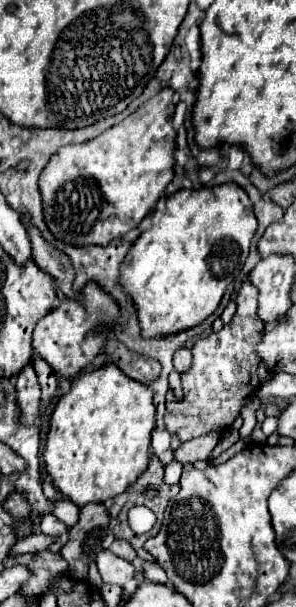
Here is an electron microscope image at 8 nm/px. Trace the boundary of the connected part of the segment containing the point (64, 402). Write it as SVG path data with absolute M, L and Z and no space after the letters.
M105 364L91 372L81 372L71 380L71 390L63 394L51 414L45 440L43 462L57 490L83 508L89 502L107 502L125 492L149 462L151 430L155 428L155 404L149 386L125 376L117 364Z

